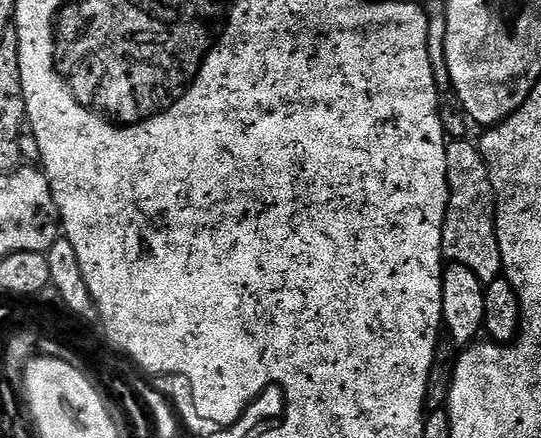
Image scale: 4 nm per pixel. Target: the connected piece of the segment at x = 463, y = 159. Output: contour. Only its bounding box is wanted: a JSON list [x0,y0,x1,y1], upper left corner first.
[443,140,503,283]

